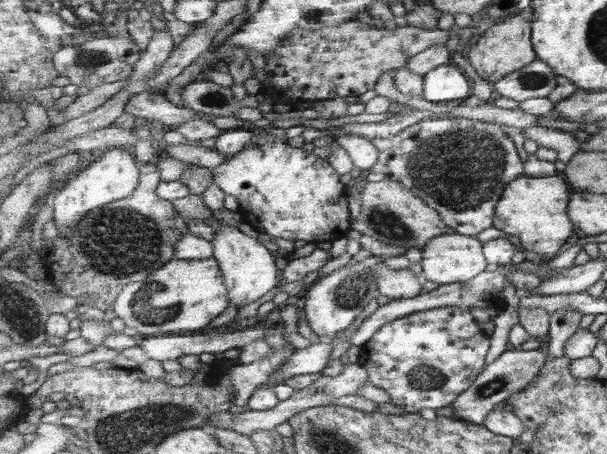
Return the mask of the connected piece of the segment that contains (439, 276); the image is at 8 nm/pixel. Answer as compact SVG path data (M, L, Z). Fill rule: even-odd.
M456 232L433 238L421 252L423 256L418 269L424 278L439 285L467 282L489 269L483 242L475 237L464 236Z

